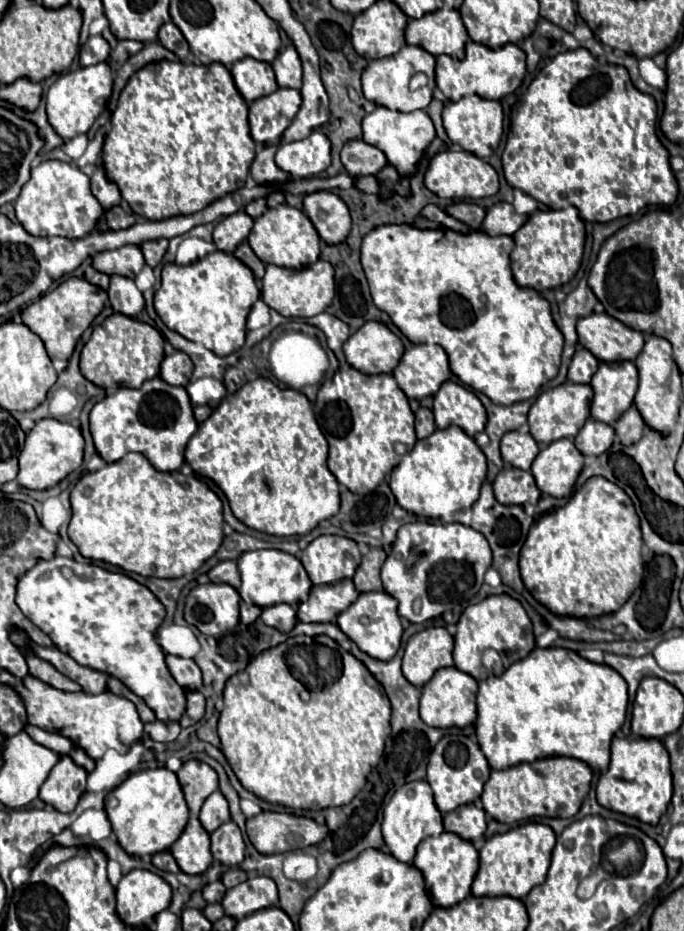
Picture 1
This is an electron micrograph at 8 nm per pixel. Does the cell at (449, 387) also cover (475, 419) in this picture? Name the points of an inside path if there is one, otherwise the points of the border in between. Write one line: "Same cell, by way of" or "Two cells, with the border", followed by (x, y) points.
Same cell, by way of (463, 394), (480, 412)

